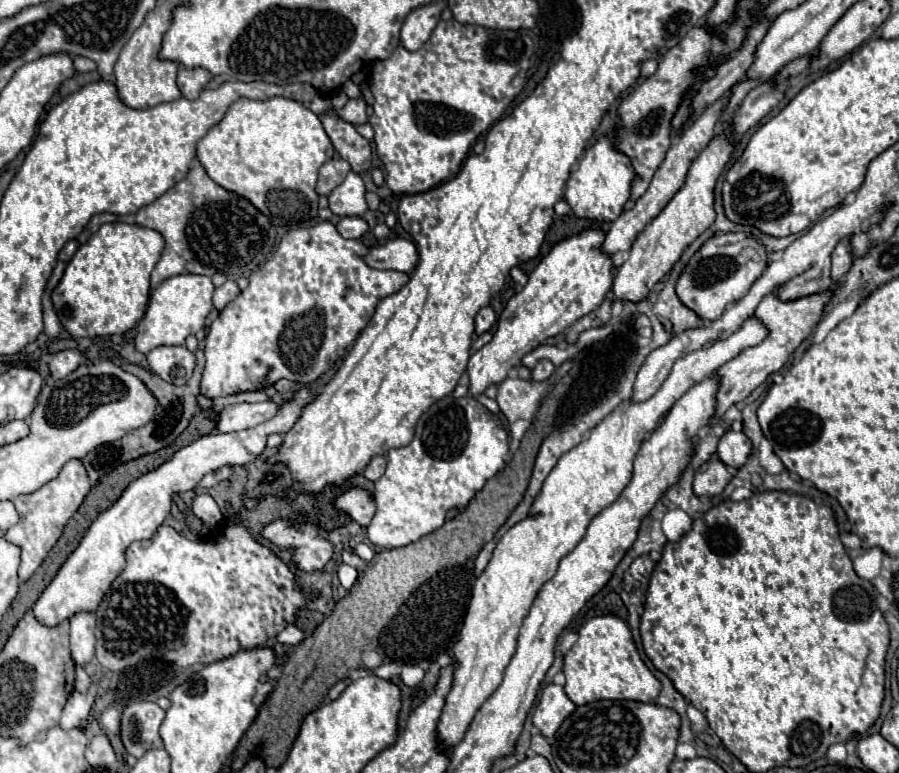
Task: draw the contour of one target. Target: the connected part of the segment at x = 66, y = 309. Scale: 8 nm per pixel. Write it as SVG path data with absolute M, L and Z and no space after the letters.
M115 222L103 224L79 246L57 288L51 292L53 310L73 338L125 334L143 318L149 302L149 276L163 252L163 236L151 228Z

